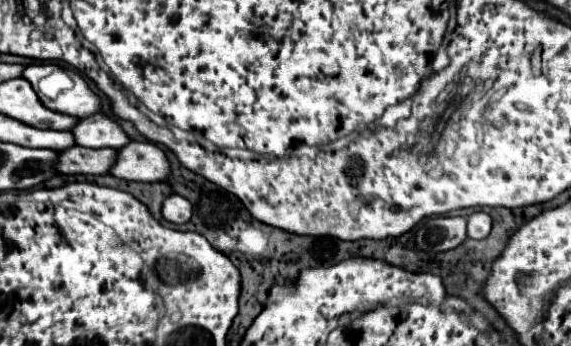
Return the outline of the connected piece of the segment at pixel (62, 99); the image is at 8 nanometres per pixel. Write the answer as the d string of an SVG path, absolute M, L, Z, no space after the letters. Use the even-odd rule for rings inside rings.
M69 72L69 76L75 82L75 86L71 90L61 92L57 98L43 100L43 106L47 106L49 110L55 110L59 114L73 116L73 118L87 118L87 116L99 112L99 108L101 108L99 96L91 92L87 82L77 72Z

